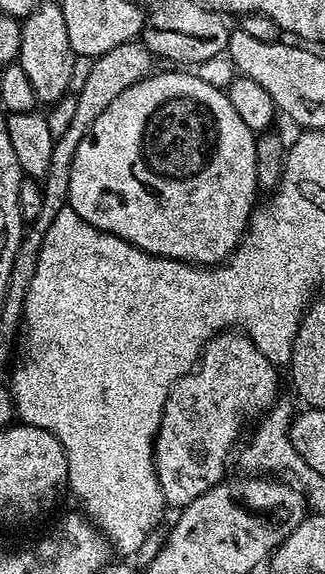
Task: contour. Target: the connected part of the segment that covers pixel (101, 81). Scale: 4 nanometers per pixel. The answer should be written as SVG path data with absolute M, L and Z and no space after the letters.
M135 41L116 45L116 49L108 49L108 53L99 55L89 64L83 83L76 91L76 111L72 121L68 125L67 132L54 141L47 175L41 182L46 211L50 211L50 215L60 213L62 208L67 206L72 181L72 161L76 157L76 149L80 141L84 141L88 129L92 129L96 117L100 117L100 113L104 113L104 109L108 109L108 105L112 105L112 101L116 101L116 97L120 97L124 89L132 89L132 85L136 85L151 74L155 70L154 63L156 64L155 56L150 54L142 42Z

